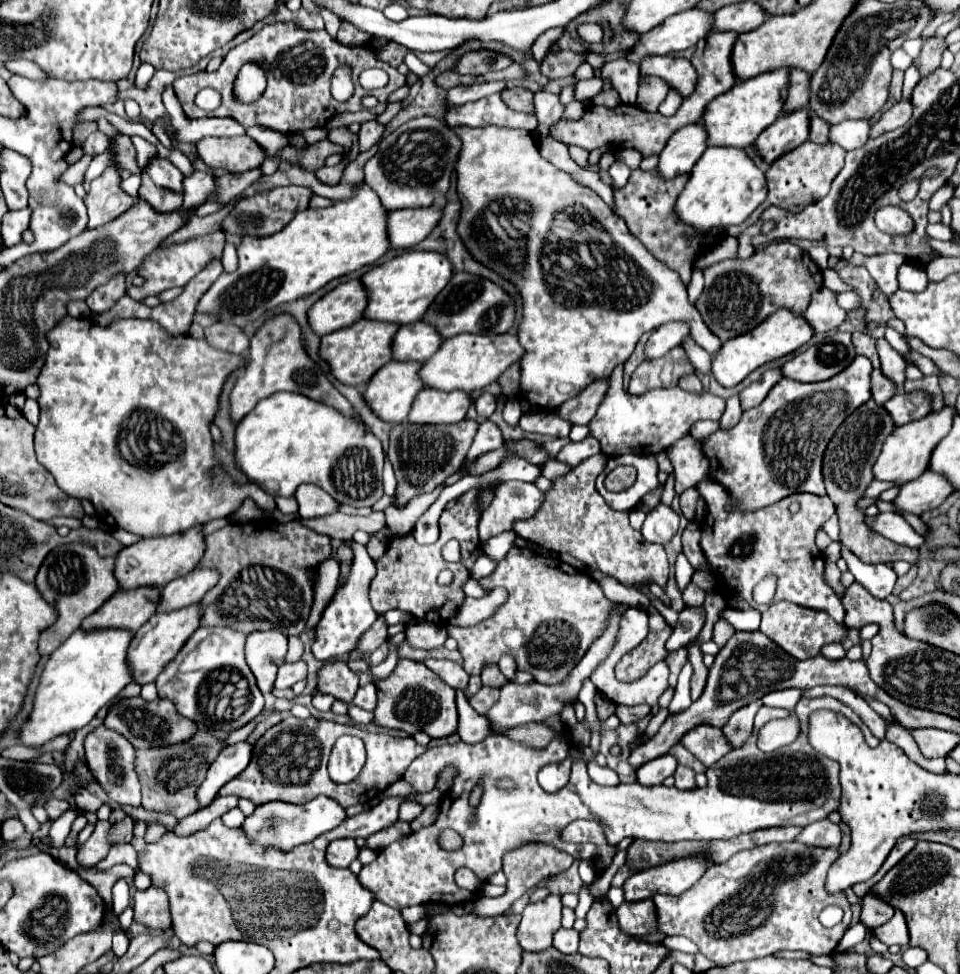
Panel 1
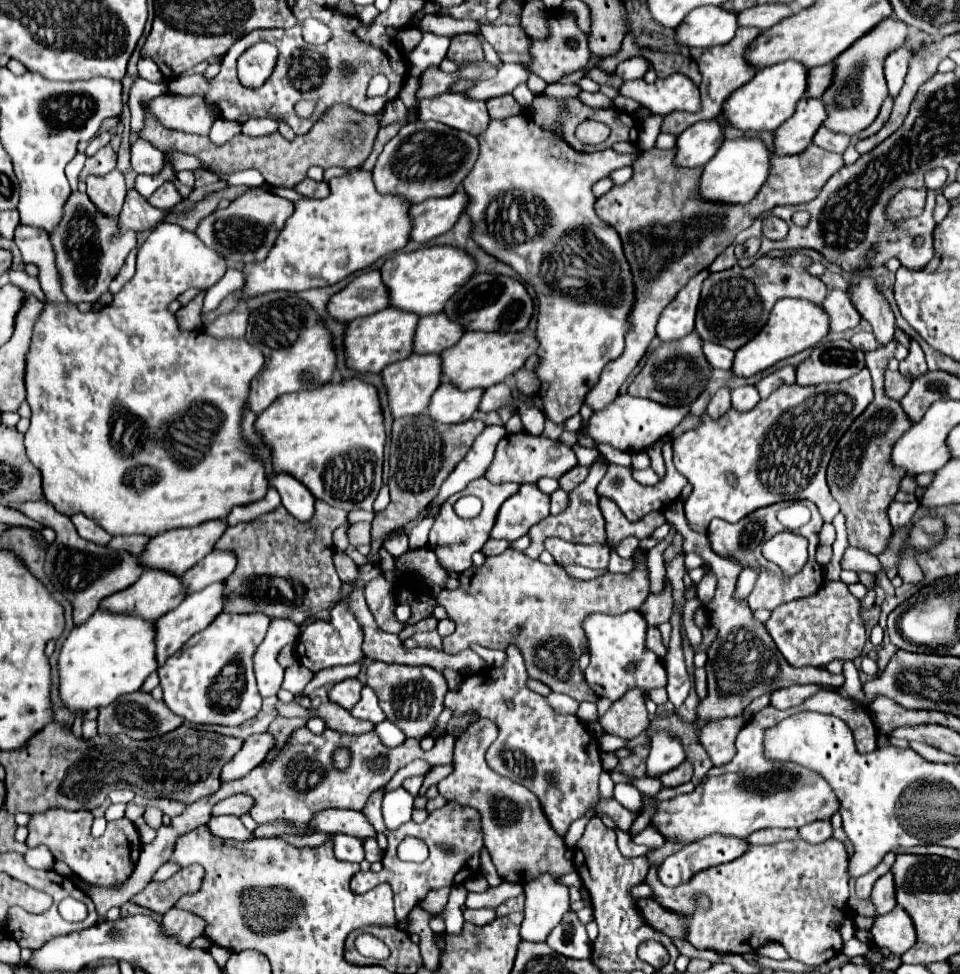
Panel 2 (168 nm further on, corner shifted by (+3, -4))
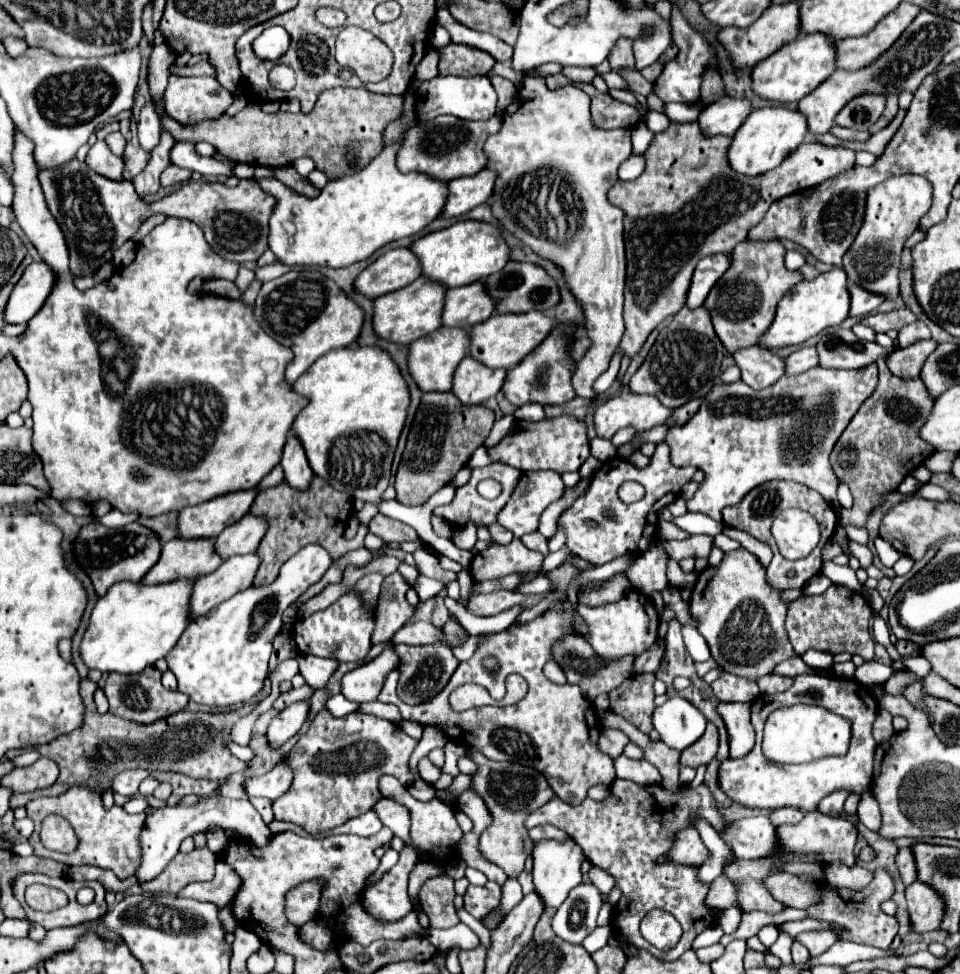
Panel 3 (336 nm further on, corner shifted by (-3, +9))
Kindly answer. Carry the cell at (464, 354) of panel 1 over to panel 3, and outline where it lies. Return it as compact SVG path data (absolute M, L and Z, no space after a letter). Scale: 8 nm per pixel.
M544 312L526 314L492 314L488 320L470 328L470 356L490 368L514 368L524 356L528 356L556 326L556 318Z

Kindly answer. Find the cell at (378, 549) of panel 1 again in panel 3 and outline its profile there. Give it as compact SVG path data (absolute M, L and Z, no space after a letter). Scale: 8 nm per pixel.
M390 574L382 582L382 592L378 598L378 612L372 635L372 644L376 645L390 640L396 630L404 626L404 622L414 614L414 608L406 602L408 582L398 574Z

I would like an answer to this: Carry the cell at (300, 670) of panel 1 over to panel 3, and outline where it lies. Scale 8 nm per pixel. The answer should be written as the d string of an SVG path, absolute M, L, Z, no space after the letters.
M296 656L300 664L300 674L306 678L306 684L312 686L314 690L324 688L330 680L330 676L338 670L338 660L332 658L316 658L316 656Z

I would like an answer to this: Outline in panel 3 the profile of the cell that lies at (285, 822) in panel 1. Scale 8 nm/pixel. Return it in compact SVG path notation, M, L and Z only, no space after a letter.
M382 798L376 806L374 806L376 814L380 816L382 824L386 828L390 828L398 838L402 838L404 843L413 847L410 839L410 812L408 808L404 808L402 804L396 804L394 800L388 800L388 798Z

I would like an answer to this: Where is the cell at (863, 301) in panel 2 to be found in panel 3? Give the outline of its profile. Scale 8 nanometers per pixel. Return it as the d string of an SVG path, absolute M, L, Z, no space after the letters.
M902 174L884 180L876 188L868 190L868 204L864 210L864 224L852 242L852 248L844 254L844 272L850 282L856 282L870 292L898 296L898 270L900 254L908 236L918 228L920 218L932 204L932 184L924 176Z

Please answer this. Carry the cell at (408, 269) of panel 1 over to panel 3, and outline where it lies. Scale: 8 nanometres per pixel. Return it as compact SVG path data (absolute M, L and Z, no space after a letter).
M460 220L444 230L430 232L412 244L412 252L420 258L424 276L434 282L442 282L448 288L484 280L492 272L500 272L504 262L510 260L510 248L502 236L502 230L480 220Z

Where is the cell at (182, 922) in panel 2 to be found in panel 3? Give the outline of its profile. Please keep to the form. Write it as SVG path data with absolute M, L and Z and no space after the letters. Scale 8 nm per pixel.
M218 860L214 880L188 884L178 896L214 902L218 908L224 908L234 898L236 888L240 888L240 876L232 870L230 864L226 864L224 860Z

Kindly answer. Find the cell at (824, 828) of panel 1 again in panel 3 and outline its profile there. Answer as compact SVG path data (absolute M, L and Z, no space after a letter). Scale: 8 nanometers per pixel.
M840 790L840 792L832 792L828 794L824 800L820 800L818 804L818 810L822 814L828 814L828 816L838 816L842 812L842 806L844 806L844 800L850 796L848 790Z

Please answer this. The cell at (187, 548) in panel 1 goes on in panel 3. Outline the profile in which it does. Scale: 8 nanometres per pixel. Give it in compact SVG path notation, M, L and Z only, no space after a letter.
M250 488L248 492L228 492L228 496L216 496L216 500L206 504L196 504L180 510L180 538L216 538L226 526L238 522L248 512L256 494L256 488Z

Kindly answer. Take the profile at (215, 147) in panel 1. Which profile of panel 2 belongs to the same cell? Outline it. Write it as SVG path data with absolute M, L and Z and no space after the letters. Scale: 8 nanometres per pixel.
M334 105L318 121L318 125L314 125L306 135L296 137L294 141L286 141L280 133L274 133L268 137L258 137L258 139L252 139L252 137L246 137L240 133L224 145L214 145L208 137L190 135L190 133L186 135L186 133L172 131L172 129L158 125L156 121L152 121L152 117L146 109L146 125L138 137L150 141L160 151L176 149L182 153L190 153L190 155L198 157L208 169L216 172L231 174L247 169L258 169L270 185L294 187L306 177L306 171L312 165L320 165L324 169L328 169L328 167L348 167L348 169L360 167L372 151L372 143L378 133L378 121L380 121L380 115L364 115L364 113L356 113L354 109L350 109L346 105Z

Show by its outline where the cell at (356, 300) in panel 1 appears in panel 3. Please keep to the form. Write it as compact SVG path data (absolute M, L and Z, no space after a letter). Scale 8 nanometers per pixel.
M394 248L372 262L358 278L356 290L364 296L378 298L388 292L396 292L422 274L420 260L410 248Z

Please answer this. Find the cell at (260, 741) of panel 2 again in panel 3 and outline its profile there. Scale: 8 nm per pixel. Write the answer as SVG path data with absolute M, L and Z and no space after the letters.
M300 700L290 704L288 708L284 708L282 712L276 714L276 718L270 722L268 728L268 742L274 748L280 748L284 742L288 742L294 734L298 734L298 730L302 728L302 724L306 722L310 712L310 700Z

